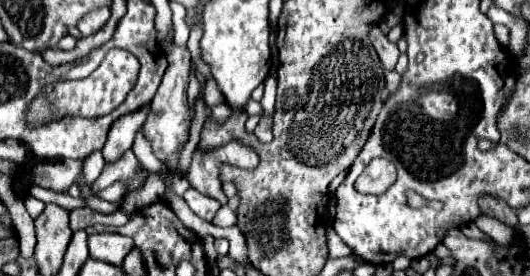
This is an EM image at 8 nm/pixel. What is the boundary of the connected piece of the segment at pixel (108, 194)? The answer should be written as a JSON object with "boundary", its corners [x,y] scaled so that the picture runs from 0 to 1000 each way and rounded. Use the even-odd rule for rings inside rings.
{"boundary":[[[217,659],[213,670],[202,678],[187,699],[175,699],[192,721],[206,732],[223,732],[228,725],[238,685],[238,663],[234,659]]]}

